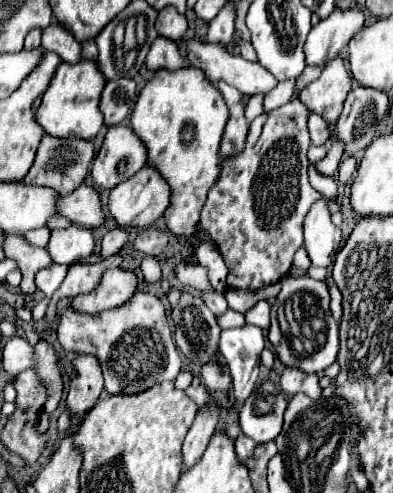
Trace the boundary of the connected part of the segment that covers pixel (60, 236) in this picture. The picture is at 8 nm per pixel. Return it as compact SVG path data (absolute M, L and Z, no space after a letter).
M69 226L63 230L51 230L51 240L47 246L53 262L59 264L75 264L79 256L91 256L93 252L93 236L91 230Z

